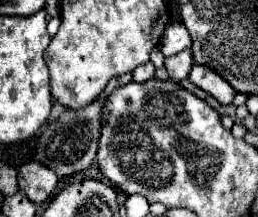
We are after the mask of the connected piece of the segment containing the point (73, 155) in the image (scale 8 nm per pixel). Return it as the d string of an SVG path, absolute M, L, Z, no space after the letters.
M125 73L117 79L111 79L111 83L105 87L105 91L89 105L81 107L81 109L65 109L55 121L51 121L45 131L41 133L39 141L37 141L37 153L35 159L53 169L59 177L65 175L73 175L77 171L87 169L95 159L97 159L97 139L101 135L101 115L103 115L103 105L105 105L105 97L109 97L109 93L113 93L115 89L119 89L121 85L131 83L133 77L131 73Z

